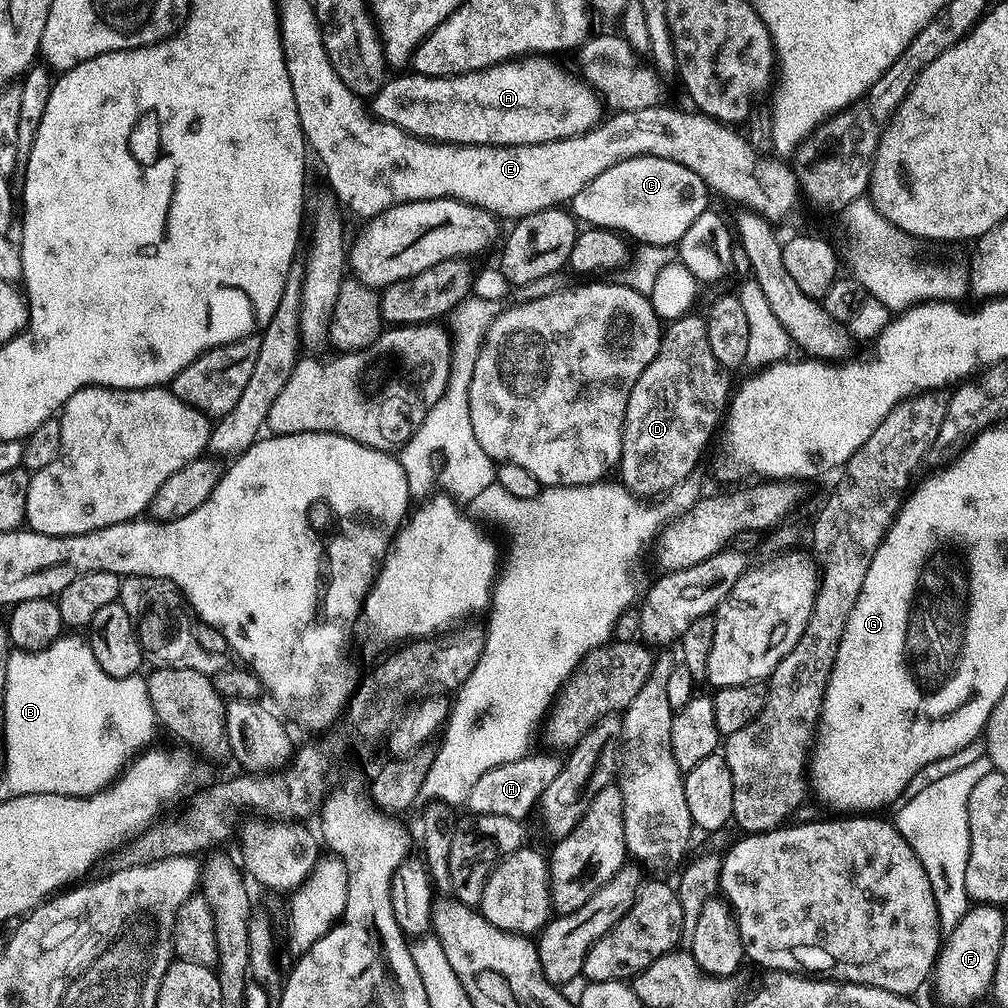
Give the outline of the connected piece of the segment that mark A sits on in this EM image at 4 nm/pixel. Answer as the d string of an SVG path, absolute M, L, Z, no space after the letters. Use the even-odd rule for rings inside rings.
M533 54L515 60L507 60L503 64L495 64L490 68L483 68L478 72L467 72L462 76L418 76L415 74L396 74L393 78L385 79L384 85L371 97L370 112L377 121L393 124L401 128L404 132L409 132L412 136L417 136L421 140L427 140L438 144L541 144L542 142L554 142L562 138L570 138L571 136L583 136L591 128L595 128L601 123L600 108L602 102L600 98L588 87L587 83L574 80L567 76L558 65L555 59L549 58L544 54Z

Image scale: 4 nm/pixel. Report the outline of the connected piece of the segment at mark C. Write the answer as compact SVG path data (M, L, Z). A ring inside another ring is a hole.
M639 156L610 166L590 182L570 202L577 221L593 228L611 228L613 232L645 244L679 245L682 234L698 214L709 211L710 189L694 170L673 160L657 156Z

